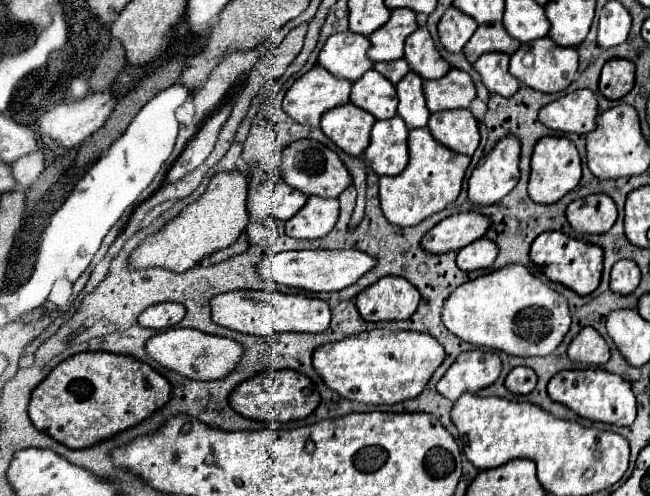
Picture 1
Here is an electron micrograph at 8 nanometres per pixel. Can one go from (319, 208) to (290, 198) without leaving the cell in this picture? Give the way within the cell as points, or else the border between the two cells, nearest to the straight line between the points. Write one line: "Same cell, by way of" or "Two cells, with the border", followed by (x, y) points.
Two cells, with the border (285, 222), (291, 219), (291, 217), (294, 217), (299, 212), (299, 209), (303, 208), (303, 205), (305, 205), (305, 203), (307, 202), (308, 196)

